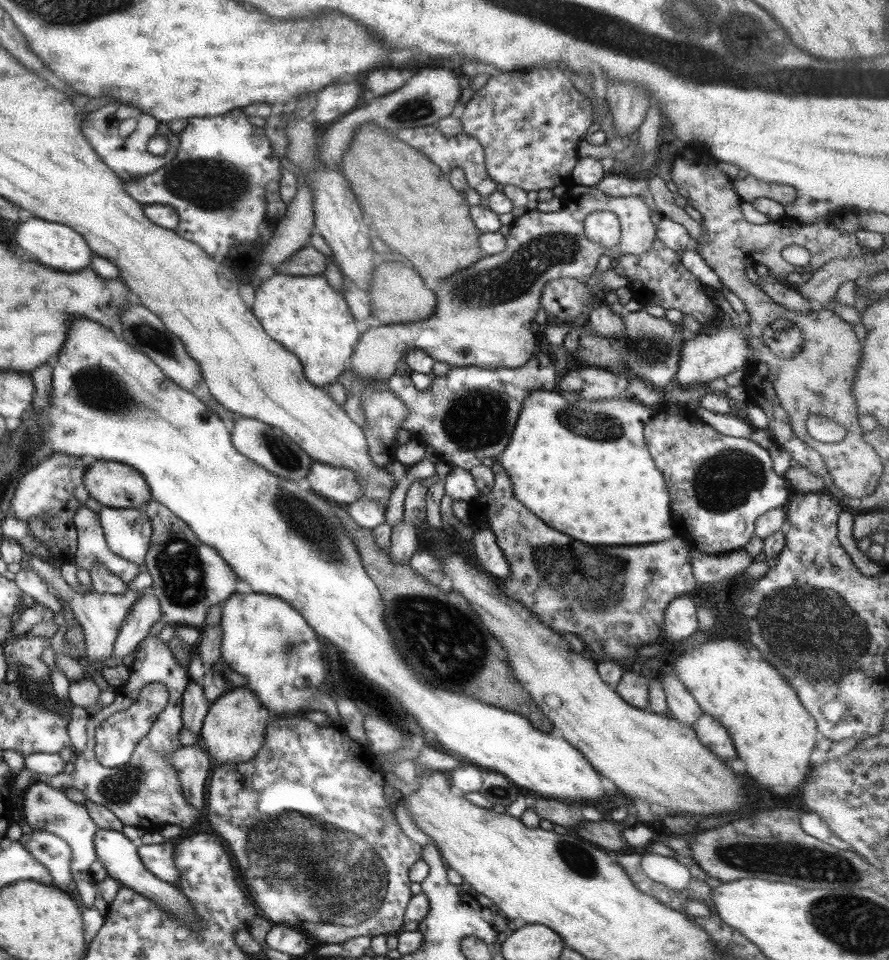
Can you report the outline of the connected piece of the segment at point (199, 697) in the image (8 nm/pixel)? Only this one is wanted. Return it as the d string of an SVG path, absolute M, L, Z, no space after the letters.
M191 679L182 695L180 717L183 728L187 729L198 743L200 743L199 729L207 709L208 704L203 696L203 688Z

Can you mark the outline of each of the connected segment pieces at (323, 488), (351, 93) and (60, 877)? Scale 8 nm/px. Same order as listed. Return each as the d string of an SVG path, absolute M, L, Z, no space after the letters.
M312 461L305 478L313 492L348 505L362 496L362 488L351 469L331 466L329 463Z
M357 82L349 84L329 84L315 94L315 108L309 118L325 124L339 114L346 114L356 109L360 104L361 86Z
M29 830L18 840L40 863L43 863L49 876L52 878L52 886L65 890L72 880L70 871L71 849L69 845L53 834L43 831L33 832Z

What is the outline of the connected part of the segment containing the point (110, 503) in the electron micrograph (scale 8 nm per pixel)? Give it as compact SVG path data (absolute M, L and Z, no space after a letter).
M89 461L82 483L88 495L106 507L137 509L151 499L142 475L117 461Z

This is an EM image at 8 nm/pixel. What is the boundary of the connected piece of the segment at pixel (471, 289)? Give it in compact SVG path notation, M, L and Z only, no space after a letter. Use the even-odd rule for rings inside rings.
M571 183L565 185L561 198L561 209L557 212L539 212L537 209L515 213L505 244L501 252L479 257L473 264L446 276L443 282L436 282L435 306L432 313L423 320L410 323L379 325L359 335L347 369L367 380L385 380L400 368L405 353L413 349L422 350L434 362L445 362L450 367L475 366L477 368L519 368L531 354L535 353L535 335L529 329L534 314L540 308L539 295L542 286L550 280L573 278L585 282L595 272L599 256L608 256L614 261L624 254L643 254L651 248L656 238L656 229L650 220L650 211L639 197L610 197L597 190ZM591 212L611 212L617 216L620 225L620 241L613 248L601 248L585 238L583 220Z

